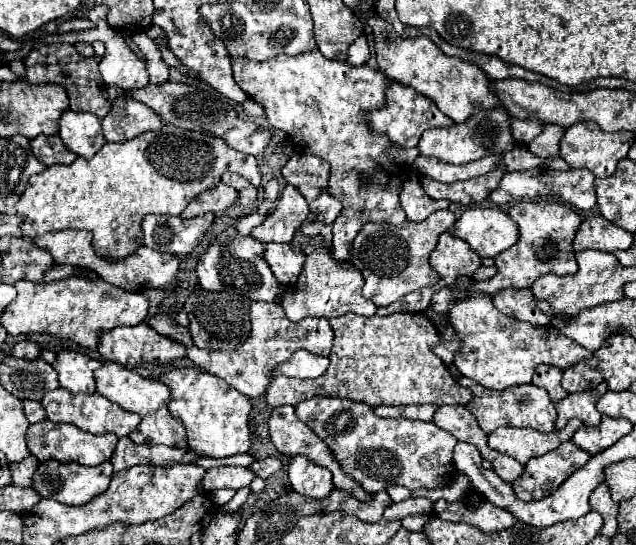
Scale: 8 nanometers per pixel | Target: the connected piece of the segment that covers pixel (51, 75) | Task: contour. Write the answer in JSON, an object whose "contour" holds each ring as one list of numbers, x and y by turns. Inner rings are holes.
{"contour":[[53,43,53,45,37,45,29,57,25,59,25,67,27,67,27,81,31,83,59,83,65,87,69,101,71,101,71,109,73,111,87,111,97,115,99,119,105,117,105,113,109,111,109,95,107,95,107,87,101,79,99,67,95,57,81,57,73,45,69,43]]}

